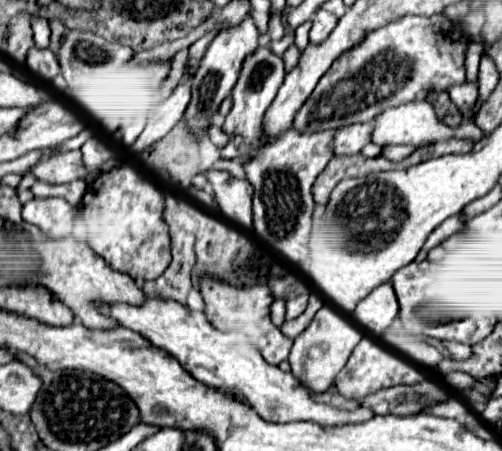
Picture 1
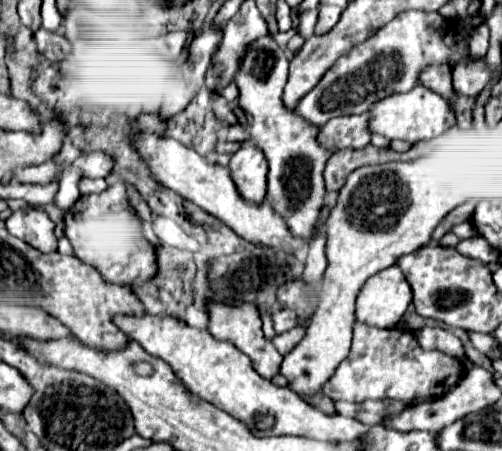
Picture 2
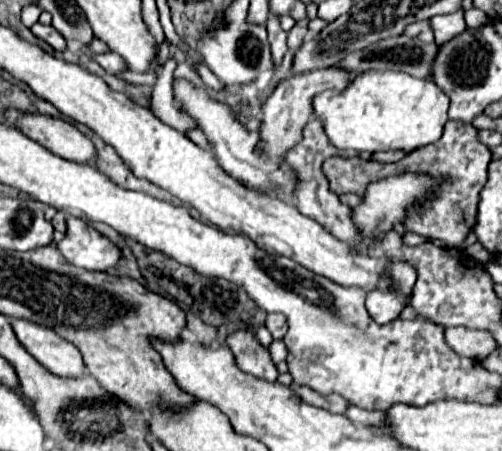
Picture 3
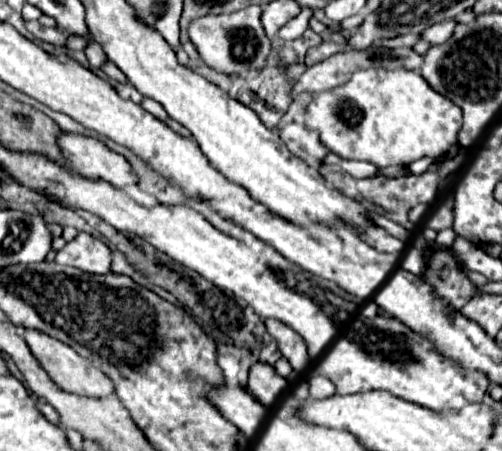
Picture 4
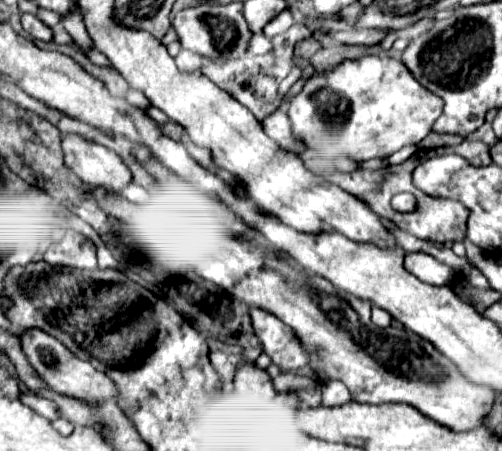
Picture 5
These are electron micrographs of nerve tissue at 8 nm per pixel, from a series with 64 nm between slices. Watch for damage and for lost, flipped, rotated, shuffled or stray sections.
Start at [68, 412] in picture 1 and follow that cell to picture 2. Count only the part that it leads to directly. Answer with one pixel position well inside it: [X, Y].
[75, 418]

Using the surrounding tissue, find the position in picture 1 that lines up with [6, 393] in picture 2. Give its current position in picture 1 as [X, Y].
[10, 388]

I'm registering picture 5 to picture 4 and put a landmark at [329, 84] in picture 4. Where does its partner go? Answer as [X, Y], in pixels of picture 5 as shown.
[319, 77]

